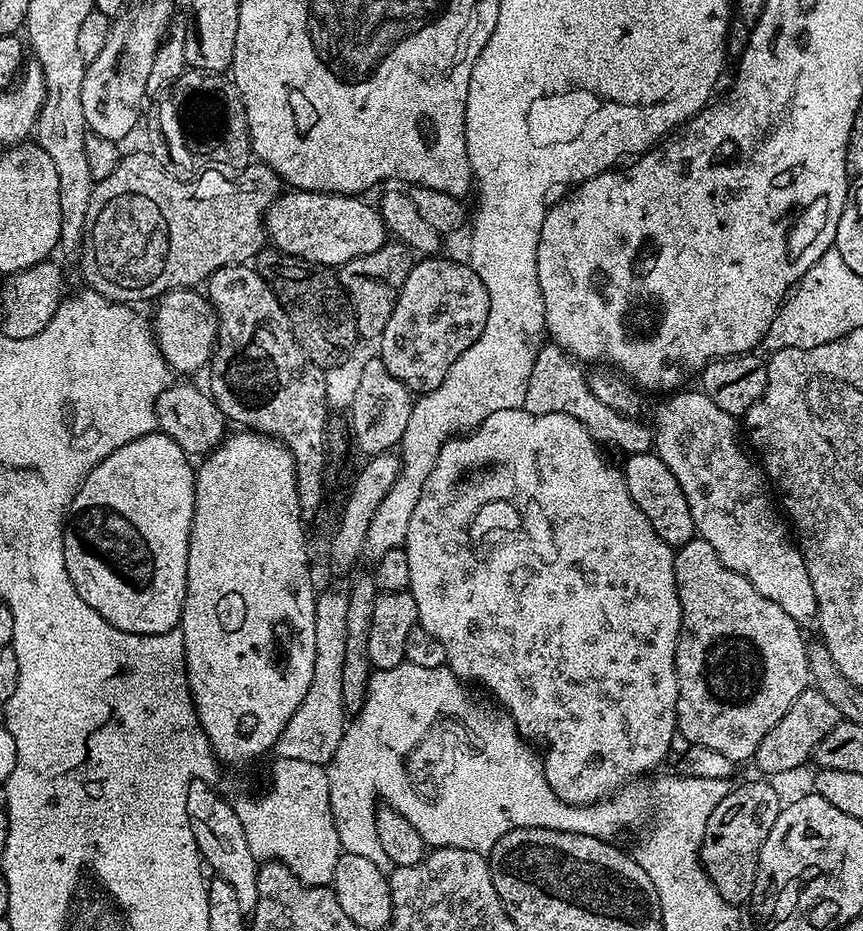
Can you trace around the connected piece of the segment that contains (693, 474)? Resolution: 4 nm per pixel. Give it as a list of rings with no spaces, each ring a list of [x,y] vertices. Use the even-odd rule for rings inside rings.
[[[681,391],[679,393],[679,396],[681,395],[680,400],[672,400],[665,406],[664,417],[660,420],[660,433],[658,430],[654,436],[654,451],[656,455],[662,458],[662,462],[666,462],[666,466],[670,466],[674,478],[678,478],[678,482],[682,486],[682,494],[686,494],[686,502],[690,506],[690,514],[694,518],[694,526],[696,527],[699,539],[710,542],[710,546],[714,546],[718,558],[722,558],[724,565],[730,570],[742,574],[742,578],[746,578],[750,582],[750,586],[754,586],[754,590],[758,590],[758,594],[762,594],[762,598],[770,598],[770,602],[782,606],[782,610],[786,610],[786,614],[790,614],[790,618],[794,618],[794,622],[799,624],[801,629],[808,630],[811,624],[813,627],[817,623],[818,602],[814,598],[814,586],[810,586],[810,574],[806,570],[804,555],[801,554],[799,547],[794,543],[793,537],[790,535],[789,529],[786,527],[785,521],[782,519],[773,497],[770,495],[770,488],[766,483],[766,477],[761,465],[747,451],[745,451],[746,453],[740,452],[740,440],[736,437],[736,428],[738,432],[737,417],[720,412],[718,406],[714,406],[714,402],[710,402],[710,398],[704,395],[703,391],[688,391]]]

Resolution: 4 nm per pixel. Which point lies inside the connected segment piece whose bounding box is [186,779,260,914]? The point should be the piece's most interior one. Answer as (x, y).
(221, 839)

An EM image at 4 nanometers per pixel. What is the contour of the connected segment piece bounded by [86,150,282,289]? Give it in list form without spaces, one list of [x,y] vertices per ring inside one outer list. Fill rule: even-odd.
[[[147,151],[121,155],[114,174],[92,185],[87,235],[93,236],[98,210],[106,200],[122,192],[128,196],[146,194],[146,198],[154,198],[162,206],[164,216],[170,222],[172,246],[180,250],[178,258],[182,288],[195,289],[203,285],[214,270],[231,264],[248,264],[256,255],[256,259],[261,255],[265,247],[263,244],[266,244],[264,217],[273,200],[281,195],[282,181],[272,168],[260,166],[257,169],[256,184],[235,184],[232,180],[208,174],[197,179],[193,186],[185,187],[176,180],[168,179],[162,164]]]

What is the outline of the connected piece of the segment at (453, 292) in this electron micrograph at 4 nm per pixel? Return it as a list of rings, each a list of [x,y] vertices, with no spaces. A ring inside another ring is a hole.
[[[420,258],[413,263],[394,314],[378,341],[378,359],[413,394],[442,386],[450,366],[482,334],[490,310],[486,286],[482,286],[482,278],[478,278],[471,263],[440,259]]]

